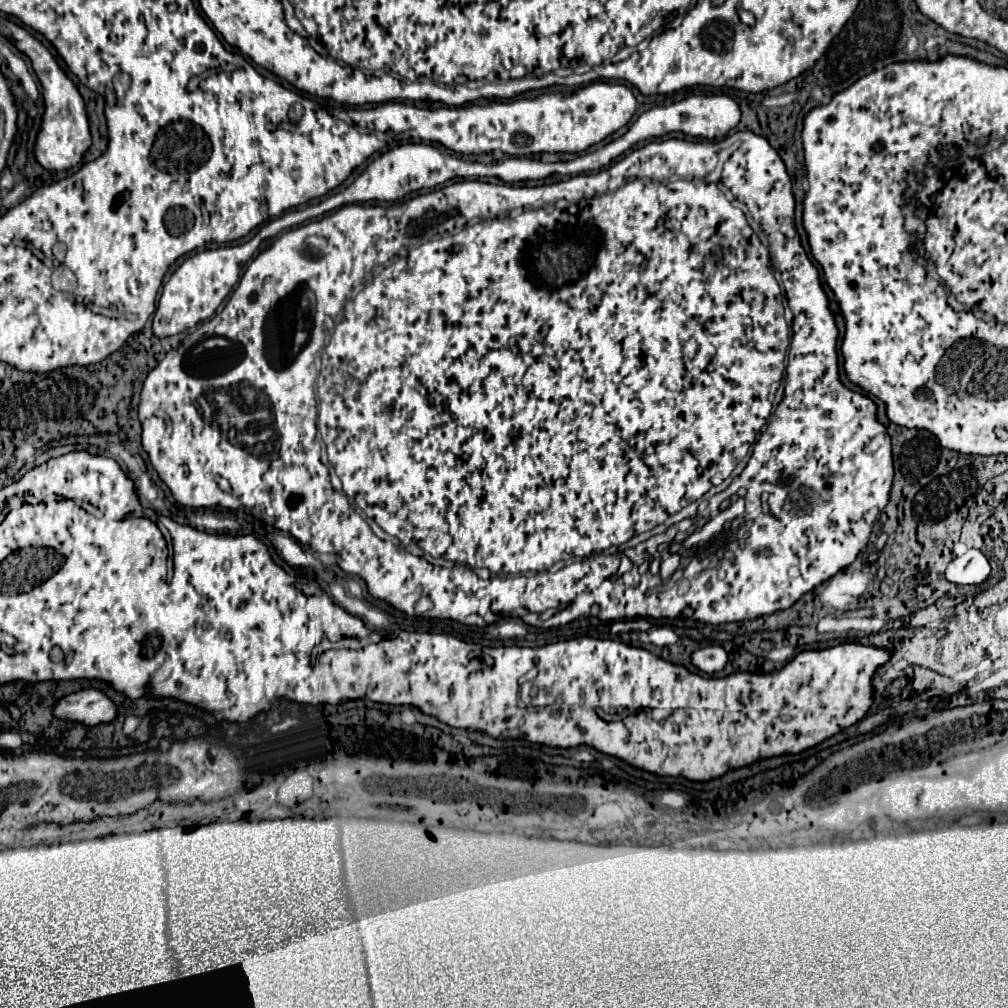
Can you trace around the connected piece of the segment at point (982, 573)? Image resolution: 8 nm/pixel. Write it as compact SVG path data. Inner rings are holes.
M968 550L954 558L946 568L946 580L958 586L982 584L990 574L990 562L980 550Z

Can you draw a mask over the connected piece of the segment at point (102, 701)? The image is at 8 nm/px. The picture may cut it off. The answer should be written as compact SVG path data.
M86 688L64 696L56 708L54 716L64 720L76 720L86 726L96 726L100 722L112 722L116 708L112 708L110 698L94 688Z

